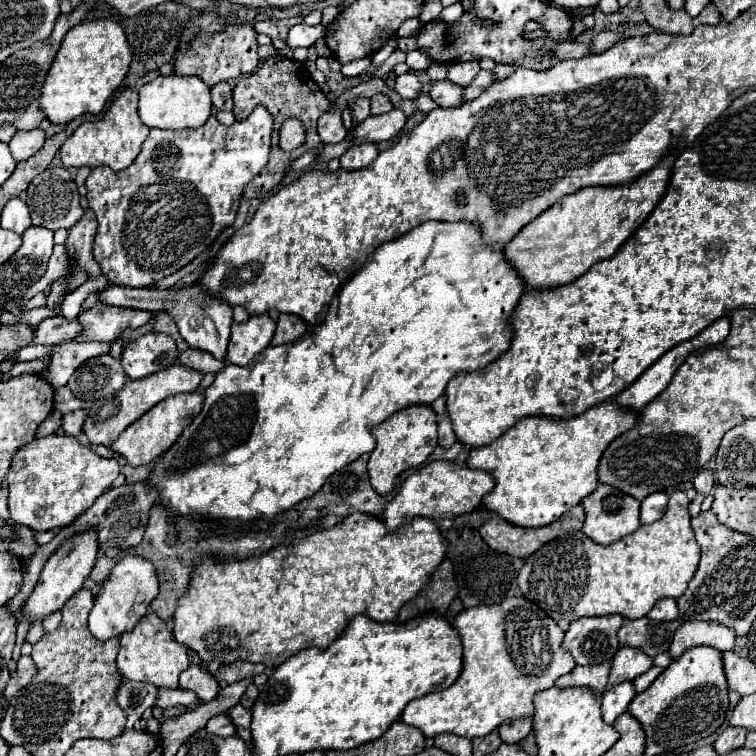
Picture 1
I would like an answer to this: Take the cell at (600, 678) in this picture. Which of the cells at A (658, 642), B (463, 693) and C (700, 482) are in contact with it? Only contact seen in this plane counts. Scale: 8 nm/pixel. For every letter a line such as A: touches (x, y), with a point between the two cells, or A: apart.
A: apart
B: touches (564, 674)
C: apart

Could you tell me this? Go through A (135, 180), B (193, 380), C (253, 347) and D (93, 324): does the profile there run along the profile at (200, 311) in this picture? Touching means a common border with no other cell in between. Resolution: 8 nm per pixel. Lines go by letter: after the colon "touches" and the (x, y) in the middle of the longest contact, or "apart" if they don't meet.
A: touches (130, 286)
B: apart
C: touches (228, 341)
D: touches (127, 307)

